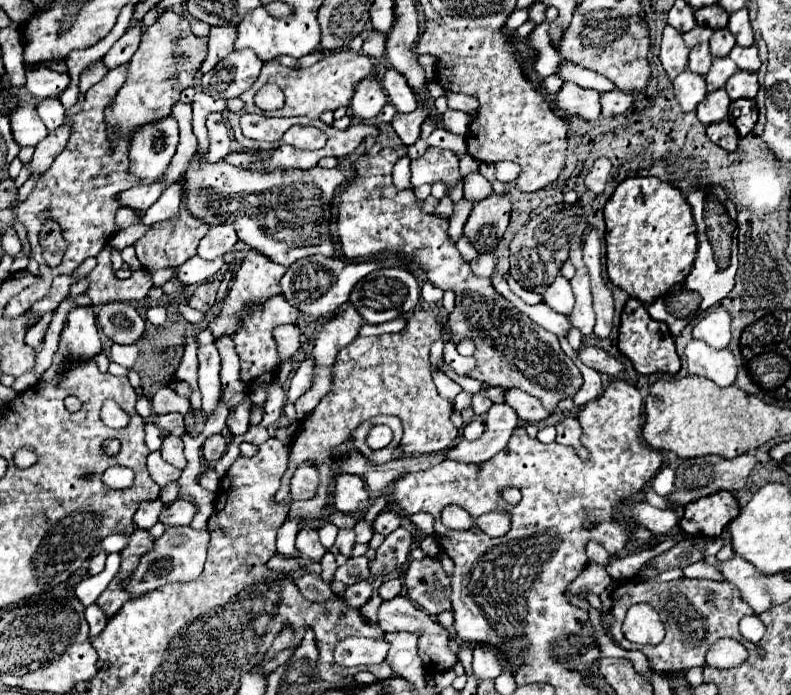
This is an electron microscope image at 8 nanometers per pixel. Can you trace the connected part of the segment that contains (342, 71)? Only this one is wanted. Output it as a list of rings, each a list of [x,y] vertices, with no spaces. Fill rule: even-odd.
[[[351,50],[329,52],[321,62],[313,64],[311,68],[301,68],[301,70],[285,68],[285,66],[281,66],[277,60],[265,62],[259,80],[253,84],[251,90],[247,90],[247,92],[241,96],[241,100],[245,102],[245,108],[239,110],[239,112],[229,112],[229,116],[227,116],[229,126],[231,126],[231,132],[233,132],[233,138],[241,144],[241,148],[245,148],[245,150],[249,150],[249,152],[273,150],[273,148],[277,148],[277,146],[271,146],[271,144],[265,144],[265,142],[255,142],[255,140],[249,140],[249,138],[245,138],[245,136],[241,134],[241,130],[239,130],[239,118],[241,118],[243,114],[259,113],[270,117],[307,116],[308,118],[318,119],[321,112],[325,112],[325,110],[337,110],[339,106],[347,106],[347,104],[350,104],[357,82],[363,80],[365,76],[369,76],[371,72],[373,72],[373,62],[371,62],[367,56],[357,54],[357,52],[351,52]],[[267,82],[275,82],[277,86],[283,86],[285,106],[283,106],[281,110],[268,112],[262,111],[255,106],[253,96],[255,96],[255,92],[257,92],[263,84],[267,84]]]

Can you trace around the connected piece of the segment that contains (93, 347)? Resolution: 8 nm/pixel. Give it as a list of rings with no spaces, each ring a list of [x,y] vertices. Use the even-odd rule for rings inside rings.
[[[75,306],[67,314],[67,322],[61,334],[59,350],[53,358],[53,366],[43,374],[41,380],[55,380],[59,376],[61,360],[65,356],[75,358],[93,358],[101,350],[99,334],[97,334],[97,320],[91,306]]]

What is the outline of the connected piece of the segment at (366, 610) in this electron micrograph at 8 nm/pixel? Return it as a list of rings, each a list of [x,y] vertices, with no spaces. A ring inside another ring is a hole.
[[[383,577],[374,581],[371,598],[360,608],[361,617],[371,625],[378,627],[377,612],[383,600],[379,596],[378,589],[383,583]]]

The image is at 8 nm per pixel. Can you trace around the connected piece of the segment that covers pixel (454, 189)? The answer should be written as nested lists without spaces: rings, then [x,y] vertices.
[[[429,148],[421,158],[411,160],[411,186],[421,186],[421,184],[435,184],[443,182],[447,184],[447,196],[453,202],[459,202],[463,198],[463,174],[459,172],[459,158],[453,150],[443,150],[443,148]]]

